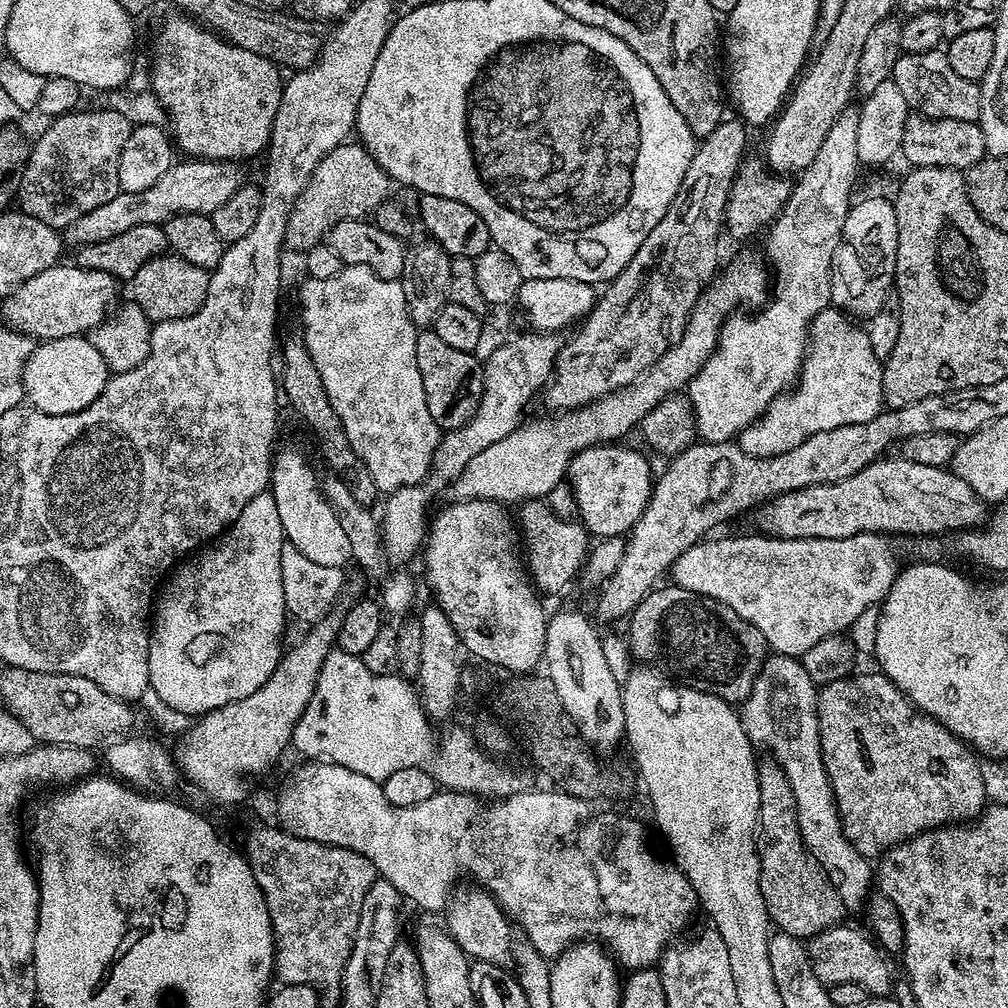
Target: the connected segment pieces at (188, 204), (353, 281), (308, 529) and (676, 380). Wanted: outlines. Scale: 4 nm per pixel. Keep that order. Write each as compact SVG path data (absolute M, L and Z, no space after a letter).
M184 158L181 161L181 164L180 161L174 162L170 166L170 170L166 170L166 174L162 174L162 178L158 178L158 182L154 182L154 186L137 192L120 191L117 196L110 198L110 202L106 202L106 206L98 206L98 210L90 210L90 214L84 214L82 218L75 220L66 230L67 243L69 240L72 246L79 246L90 242L106 242L108 238L115 238L118 234L133 229L134 226L163 225L165 220L178 214L211 216L214 210L226 206L226 202L230 202L230 198L235 192L246 183L246 176L240 173L241 165L239 163L227 160L205 160L203 158Z
M347 265L334 278L308 278L300 288L300 328L304 338L306 350L310 352L310 358L314 358L314 366L318 366L318 374L322 378L322 386L326 386L326 398L330 398L330 406L338 414L342 426L346 430L346 438L350 438L350 446L358 458L370 470L370 478L374 478L374 486L384 494L391 494L400 488L409 488L415 484L421 484L428 479L432 471L432 456L440 444L442 429L436 425L434 418L430 418L430 406L426 406L426 390L422 390L422 374L418 374L418 358L416 357L416 333L417 326L408 316L405 295L399 280L387 280L374 270L366 266Z
M288 448L285 452L275 453L270 491L274 502L278 502L278 518L282 518L284 539L298 550L298 554L310 558L310 562L318 562L318 566L335 568L344 568L352 560L350 541L342 531L338 514L334 514L324 496L321 477L316 477L311 462L298 449Z
M740 256L733 264L725 268L723 265L712 277L711 284L705 287L694 310L689 314L682 338L665 350L658 362L654 362L654 366L639 380L583 408L553 415L553 420L521 423L520 427L506 434L502 442L486 446L486 450L481 450L475 458L466 462L466 470L462 470L462 474L458 474L458 478L450 485L451 499L456 502L491 500L505 506L516 506L526 500L548 498L559 486L560 479L565 479L568 463L576 453L605 442L619 441L616 440L619 436L626 435L631 428L635 429L658 402L672 393L679 393L692 381L694 374L702 370L720 343L720 331L725 320L737 310L756 310L767 301L770 295L770 272L761 264Z

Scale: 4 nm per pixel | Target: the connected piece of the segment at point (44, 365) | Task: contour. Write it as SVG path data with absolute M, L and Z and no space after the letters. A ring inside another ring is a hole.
M87 335L45 340L37 343L32 349L30 358L24 361L24 395L27 403L42 414L51 416L74 414L95 402L98 394L102 394L102 390L108 385L109 375L108 364L102 358L102 354L98 354L98 350Z

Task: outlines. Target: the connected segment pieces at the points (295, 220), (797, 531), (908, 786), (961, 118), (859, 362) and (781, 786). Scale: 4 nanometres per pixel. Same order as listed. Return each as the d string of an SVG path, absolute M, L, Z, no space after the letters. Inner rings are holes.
M345 142L330 150L314 170L310 182L292 204L288 219L289 249L303 254L321 243L338 222L362 220L371 217L376 207L390 195L390 178L374 162L374 158L359 142ZM353 143L353 144L352 144Z
M881 458L876 460L870 466L866 466L862 470L858 470L858 474L854 474L850 478L842 478L842 482L834 482L833 484L815 484L809 488L802 490L794 490L787 492L781 496L774 497L773 500L766 500L763 504L755 509L756 524L761 533L769 536L781 536L784 540L797 540L798 538L850 538L851 535L862 534L863 532L874 532L883 534L893 534L897 532L900 536L922 536L920 538L931 537L931 532L948 532L955 534L961 530L975 529L977 526L983 525L986 520L985 501L980 499L978 494L974 494L974 490L970 490L970 486L966 486L966 482L962 482L962 478L958 478L955 472L948 468L939 468L938 466L922 466L919 462L910 462L903 458L897 460L888 460L889 458Z
M873 670L873 672L864 672L861 676L853 674L838 682L823 685L816 697L816 713L818 714L822 762L826 766L828 781L836 799L836 813L840 816L846 838L862 855L869 858L879 857L889 848L895 848L903 840L917 836L919 832L930 832L933 828L942 828L961 822L972 822L984 811L988 795L986 794L986 786L982 782L981 761L974 755L973 749L965 741L959 740L950 730L946 730L946 726L942 726L937 720L927 716L925 712L917 710L904 697L902 690L898 690L898 686L894 686L892 679L884 675L883 672Z
M944 50L926 54L903 53L894 62L891 80L902 90L909 109L932 120L957 120L958 122L979 121L980 118L980 85L975 80L961 78L948 61Z
M823 308L808 327L808 351L804 354L804 364L794 387L781 392L770 402L768 409L758 417L746 430L742 430L738 443L743 452L758 458L786 454L794 450L794 446L802 446L806 438L818 434L822 430L834 430L834 426L850 426L858 422L870 422L875 418L884 404L882 394L882 362L870 347L870 338L863 327L860 328L853 317L838 308Z
M771 758L761 759L756 769L760 775L760 889L768 919L779 931L791 936L817 936L822 934L822 930L839 925L845 919L844 903L830 878L826 878L822 866L814 862L810 850L806 850L802 842L796 817L796 799L783 770Z

